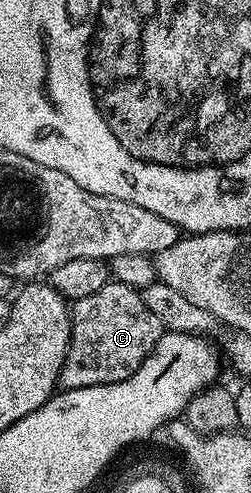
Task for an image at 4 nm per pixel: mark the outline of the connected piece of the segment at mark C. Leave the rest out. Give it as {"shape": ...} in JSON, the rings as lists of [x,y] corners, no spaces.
{"shape":[[[114,279],[108,280],[101,291],[74,302],[70,310],[71,338],[59,376],[60,390],[97,387],[129,379],[145,363],[149,351],[153,351],[157,339],[165,332],[161,319],[145,307],[142,292]]]}

